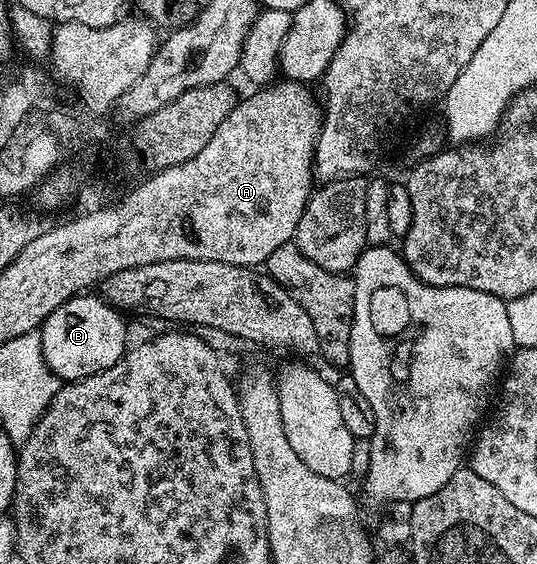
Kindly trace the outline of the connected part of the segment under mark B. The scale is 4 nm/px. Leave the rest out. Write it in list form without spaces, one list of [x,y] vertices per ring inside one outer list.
[[[79,293],[42,322],[42,352],[48,369],[66,383],[87,379],[120,361],[128,350],[123,312],[94,293]]]

